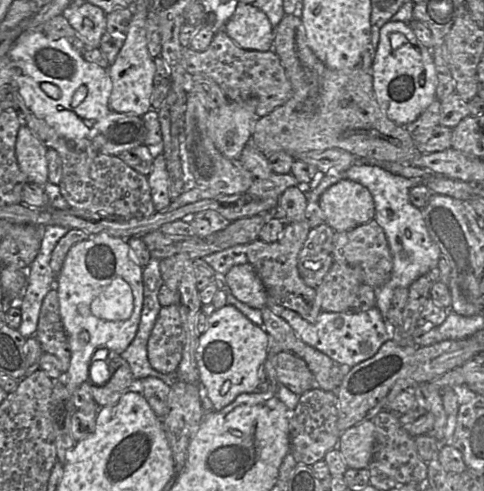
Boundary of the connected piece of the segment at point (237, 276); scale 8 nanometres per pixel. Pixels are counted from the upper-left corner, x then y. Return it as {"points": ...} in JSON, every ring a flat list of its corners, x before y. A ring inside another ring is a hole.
{"points":[[249,263,233,266,224,277,216,273,214,282,225,283,235,298,252,308,261,310,267,306,266,290]]}

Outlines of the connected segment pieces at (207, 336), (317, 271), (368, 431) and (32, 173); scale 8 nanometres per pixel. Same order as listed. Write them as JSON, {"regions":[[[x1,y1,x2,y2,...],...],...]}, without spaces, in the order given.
{"regions":[[[226,304,208,316,207,329,200,334,195,352,199,383,219,411,241,393,258,391,260,368,271,353,271,339,263,326,255,325,235,306]],[[326,223,312,227,298,255,298,271,303,281,316,288,333,261,334,230]],[[368,420,341,432,337,448,348,468,366,469,372,458,374,443,375,426]],[[21,125,16,139,15,153,20,170,28,182,44,185,48,181,47,147,26,126]]]}

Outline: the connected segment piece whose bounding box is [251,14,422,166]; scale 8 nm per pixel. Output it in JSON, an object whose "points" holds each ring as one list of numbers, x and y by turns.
{"points":[[294,14,283,16,274,28,273,50,291,83,292,93,285,104,257,118,254,123,251,144,264,155,280,151,297,155,311,150,341,148,350,152,357,162,382,166,383,163,389,162,410,162,422,154,405,126,391,121,381,110,373,90,372,74,358,66,341,70,327,67,308,46,300,17]]}

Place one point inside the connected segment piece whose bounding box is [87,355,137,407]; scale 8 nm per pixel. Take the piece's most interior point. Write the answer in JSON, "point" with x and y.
{"point":[107,393]}

